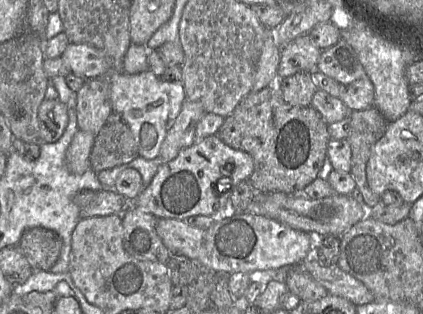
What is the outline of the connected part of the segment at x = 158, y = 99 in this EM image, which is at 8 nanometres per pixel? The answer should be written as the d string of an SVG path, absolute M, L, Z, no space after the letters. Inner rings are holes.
M150 70L132 75L123 71L109 72L109 83L113 112L121 115L128 124L139 156L148 160L158 160L167 131L173 125L186 99L182 83L165 81Z

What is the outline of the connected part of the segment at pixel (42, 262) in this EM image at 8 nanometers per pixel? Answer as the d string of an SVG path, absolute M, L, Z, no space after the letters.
M34 227L22 233L17 248L34 269L50 271L59 258L62 240L51 230Z

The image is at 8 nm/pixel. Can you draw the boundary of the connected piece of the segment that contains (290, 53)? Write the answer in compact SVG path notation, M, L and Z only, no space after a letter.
M302 35L284 46L280 51L278 77L286 78L298 72L311 72L317 69L321 50L308 35Z

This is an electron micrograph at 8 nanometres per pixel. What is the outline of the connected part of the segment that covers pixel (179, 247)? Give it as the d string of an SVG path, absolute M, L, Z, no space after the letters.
M163 218L158 219L156 232L171 255L182 255L191 260L197 260L206 230L193 227L185 220Z

